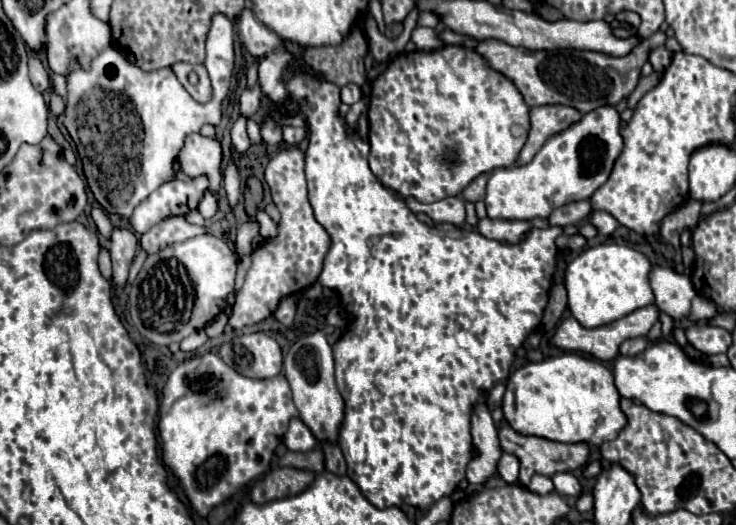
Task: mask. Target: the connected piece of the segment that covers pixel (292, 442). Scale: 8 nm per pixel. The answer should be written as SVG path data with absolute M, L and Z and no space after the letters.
M292 419L290 427L284 435L284 445L290 451L310 451L318 445L318 439L312 435L312 431L300 419Z

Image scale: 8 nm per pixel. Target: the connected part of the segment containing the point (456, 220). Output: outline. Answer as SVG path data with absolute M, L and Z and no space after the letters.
M448 197L436 203L418 203L416 199L406 199L406 205L414 213L426 213L434 223L452 223L452 225L464 225L466 223L466 209L462 197Z

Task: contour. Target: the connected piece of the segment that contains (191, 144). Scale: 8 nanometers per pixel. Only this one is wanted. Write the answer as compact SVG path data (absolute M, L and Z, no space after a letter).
M192 133L186 139L178 155L178 161L186 175L190 177L206 175L210 183L218 179L222 183L222 145L218 139Z

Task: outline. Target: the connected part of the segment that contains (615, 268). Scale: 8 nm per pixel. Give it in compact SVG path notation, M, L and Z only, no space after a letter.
M604 243L582 251L566 269L566 291L568 291L568 307L572 317L584 327L600 327L608 325L632 311L652 305L654 293L650 287L648 273L652 271L652 263L636 249Z

